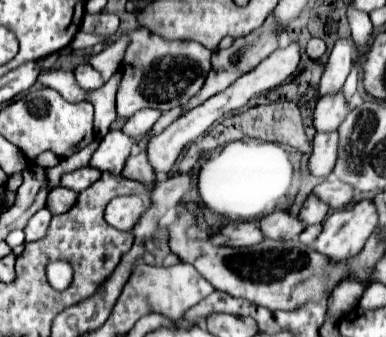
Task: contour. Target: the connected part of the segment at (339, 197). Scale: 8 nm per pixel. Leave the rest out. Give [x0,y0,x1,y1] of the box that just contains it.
[314,176,356,210]

